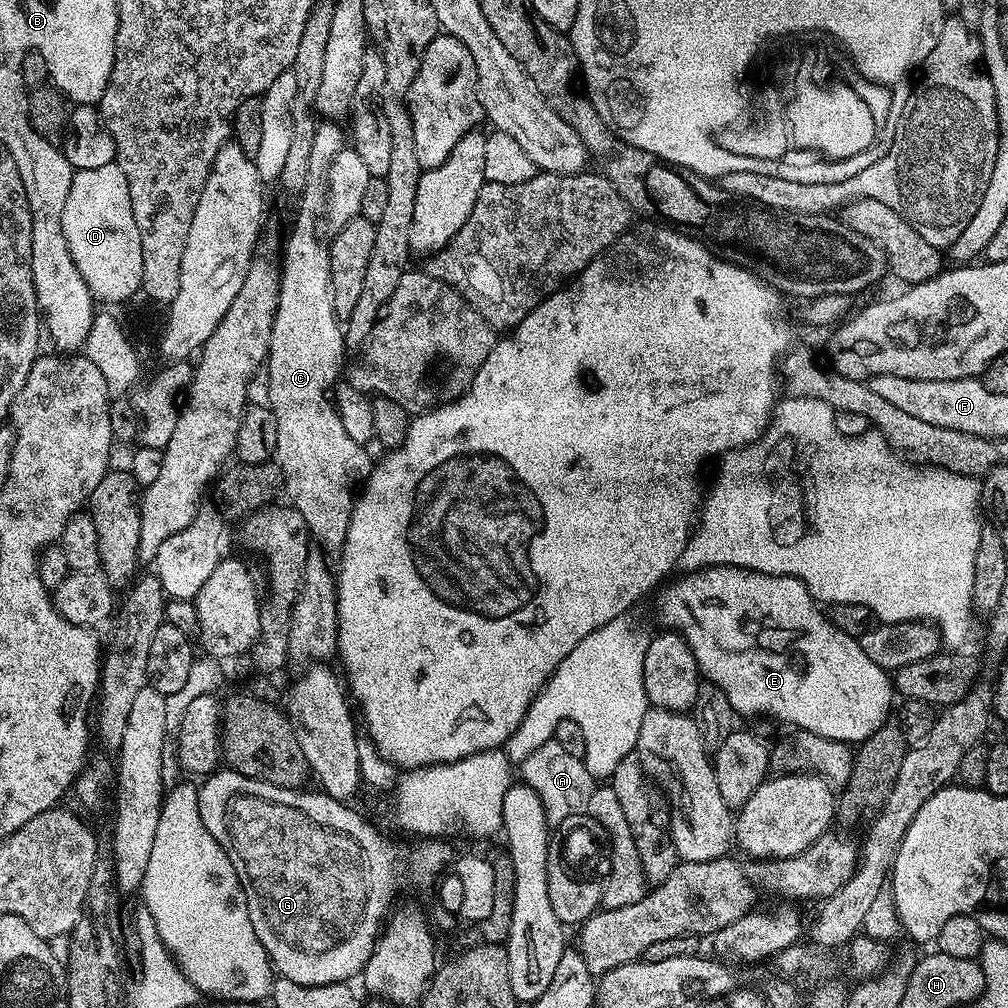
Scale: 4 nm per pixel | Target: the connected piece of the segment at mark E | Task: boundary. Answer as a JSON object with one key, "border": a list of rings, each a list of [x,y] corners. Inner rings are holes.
{"border":[[[735,566],[702,568],[698,572],[689,572],[681,577],[681,580],[673,579],[667,586],[659,589],[660,597],[656,600],[656,616],[664,623],[661,625],[665,629],[680,633],[680,637],[690,646],[698,662],[701,677],[707,683],[718,686],[718,690],[722,690],[726,698],[730,698],[730,706],[734,706],[734,710],[741,717],[773,716],[774,719],[781,720],[784,724],[793,724],[791,726],[793,729],[818,734],[822,738],[842,740],[849,746],[863,745],[864,741],[870,738],[870,734],[874,734],[874,730],[889,723],[891,716],[888,715],[892,712],[892,696],[894,697],[894,684],[889,673],[882,666],[876,666],[870,660],[869,655],[862,650],[857,637],[838,630],[838,626],[830,623],[821,605],[809,594],[808,588],[798,578],[772,576],[769,572],[755,572],[749,568],[735,568]]]}

